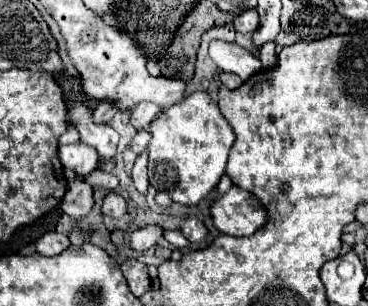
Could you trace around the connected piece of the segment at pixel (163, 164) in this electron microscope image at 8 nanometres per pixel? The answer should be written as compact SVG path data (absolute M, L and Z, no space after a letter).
M195 91L165 109L151 125L151 135L149 185L157 191L167 191L171 199L181 205L197 205L217 187L225 173L229 149L235 143L233 129L221 115L217 103L205 91Z

